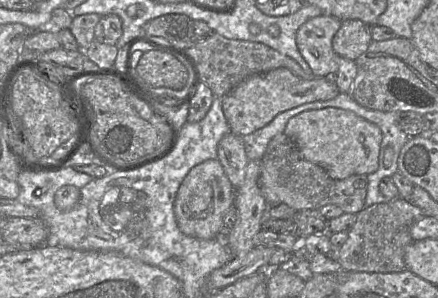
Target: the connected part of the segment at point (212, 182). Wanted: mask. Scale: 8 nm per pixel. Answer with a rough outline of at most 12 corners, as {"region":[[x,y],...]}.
{"region":[[218,159],[193,167],[174,201],[180,231],[219,237],[234,187]]}

